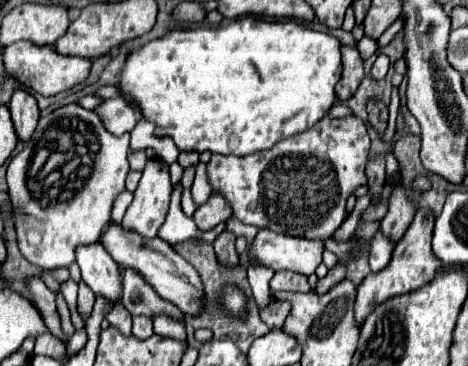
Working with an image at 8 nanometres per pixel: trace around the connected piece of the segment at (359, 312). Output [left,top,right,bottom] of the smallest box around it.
[355,209,441,321]

